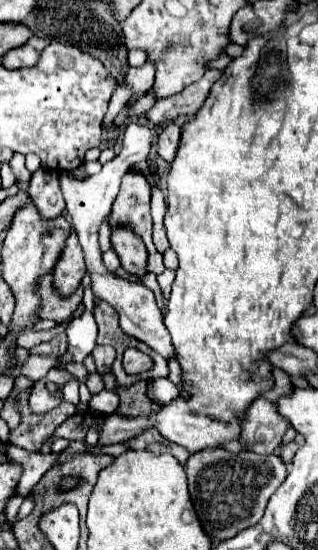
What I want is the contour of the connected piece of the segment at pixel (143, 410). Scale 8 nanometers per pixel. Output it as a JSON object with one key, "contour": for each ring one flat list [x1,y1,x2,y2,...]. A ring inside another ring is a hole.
{"contour":[[137,382,131,388,115,388,115,392,121,396,121,406,117,414,137,416,137,414,151,414,159,410,159,406,151,404,147,398,147,382]]}

